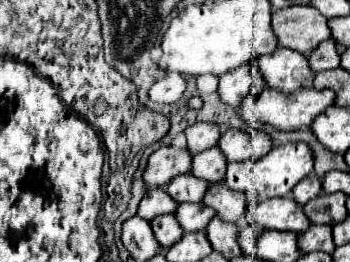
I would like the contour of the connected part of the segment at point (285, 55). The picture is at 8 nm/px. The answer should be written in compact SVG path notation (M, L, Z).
M276 49L272 55L258 59L258 69L266 87L272 87L282 93L294 93L302 89L304 79L312 73L306 55L292 49Z

